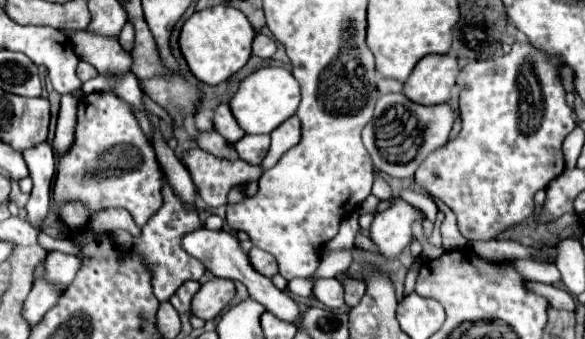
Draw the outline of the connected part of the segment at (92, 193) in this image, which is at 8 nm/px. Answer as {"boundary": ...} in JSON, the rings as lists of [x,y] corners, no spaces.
{"boundary":[[[114,91],[84,95],[78,101],[74,143],[58,159],[58,173],[54,181],[56,219],[60,219],[60,207],[64,203],[76,201],[88,209],[90,219],[104,209],[124,207],[132,213],[136,225],[144,225],[148,217],[162,207],[162,187],[162,167],[130,105]]]}

